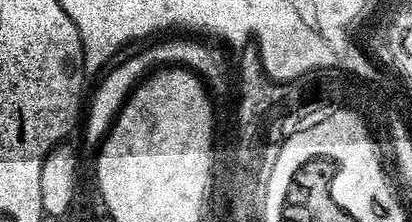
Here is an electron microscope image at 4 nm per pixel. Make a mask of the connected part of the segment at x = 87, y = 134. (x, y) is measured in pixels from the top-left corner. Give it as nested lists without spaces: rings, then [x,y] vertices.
[[[168,39],[165,43],[144,47],[137,55],[132,55],[129,59],[124,59],[120,64],[118,63],[103,76],[105,79],[101,81],[100,88],[97,89],[96,96],[92,99],[92,108],[89,111],[87,108],[86,111],[88,124],[84,127],[84,139],[92,146],[92,149],[99,148],[110,130],[110,124],[115,120],[120,108],[124,106],[133,88],[157,69],[183,67],[184,70],[191,71],[193,75],[199,75],[213,96],[222,94],[228,87],[228,63],[224,60],[223,53],[211,51],[206,44],[195,43],[192,39]]]

